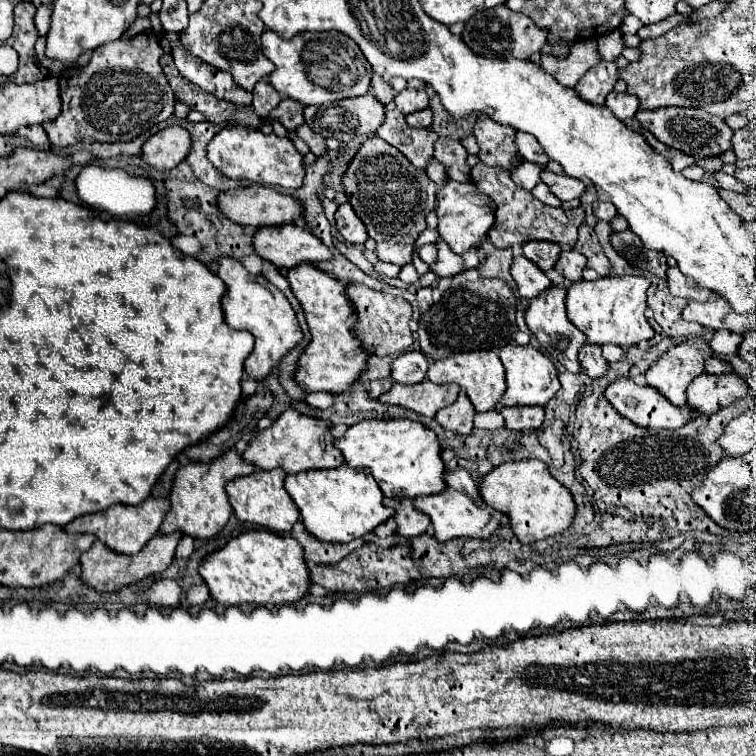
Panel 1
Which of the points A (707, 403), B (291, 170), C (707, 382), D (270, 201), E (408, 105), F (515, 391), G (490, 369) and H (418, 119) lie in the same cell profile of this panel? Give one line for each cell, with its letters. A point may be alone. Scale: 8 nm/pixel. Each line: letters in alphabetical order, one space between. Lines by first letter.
A C
B
D
E
F
G
H

